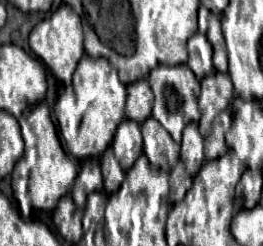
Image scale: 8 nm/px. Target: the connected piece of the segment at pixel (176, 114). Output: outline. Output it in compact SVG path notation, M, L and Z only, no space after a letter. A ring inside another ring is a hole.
M159 66L149 74L149 84L153 90L153 118L173 136L173 140L179 144L181 142L181 132L189 122L197 122L201 112L199 112L199 80L195 74L185 66Z

